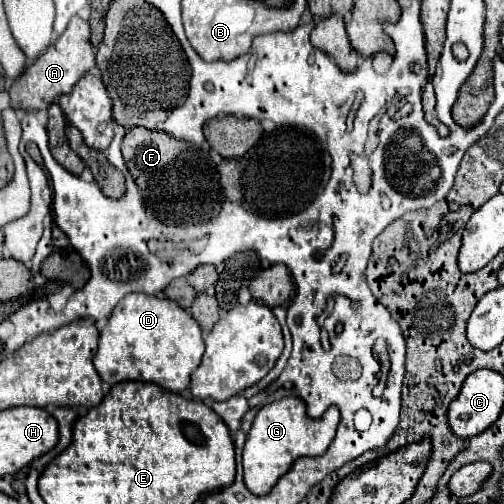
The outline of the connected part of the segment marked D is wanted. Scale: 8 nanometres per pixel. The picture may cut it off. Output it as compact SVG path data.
M128 294L118 302L108 324L100 330L94 366L108 384L122 380L158 382L170 392L182 392L190 386L190 374L200 364L204 352L202 330L194 318L176 302L164 296Z

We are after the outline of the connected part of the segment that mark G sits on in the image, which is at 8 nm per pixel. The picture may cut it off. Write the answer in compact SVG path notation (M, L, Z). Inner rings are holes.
M286 396L260 408L248 432L242 454L246 488L256 496L266 496L270 488L276 484L276 480L290 470L296 458L320 456L326 452L326 448L334 440L338 422L340 410L336 406L330 406L326 414L322 414L320 418L310 418L306 414L306 404L298 396Z

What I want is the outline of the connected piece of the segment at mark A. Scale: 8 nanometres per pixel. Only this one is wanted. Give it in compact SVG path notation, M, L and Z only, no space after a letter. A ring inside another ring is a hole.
M72 18L66 32L42 52L10 86L10 106L14 110L46 110L56 96L66 94L94 66L94 46L90 44L90 28L82 18Z

